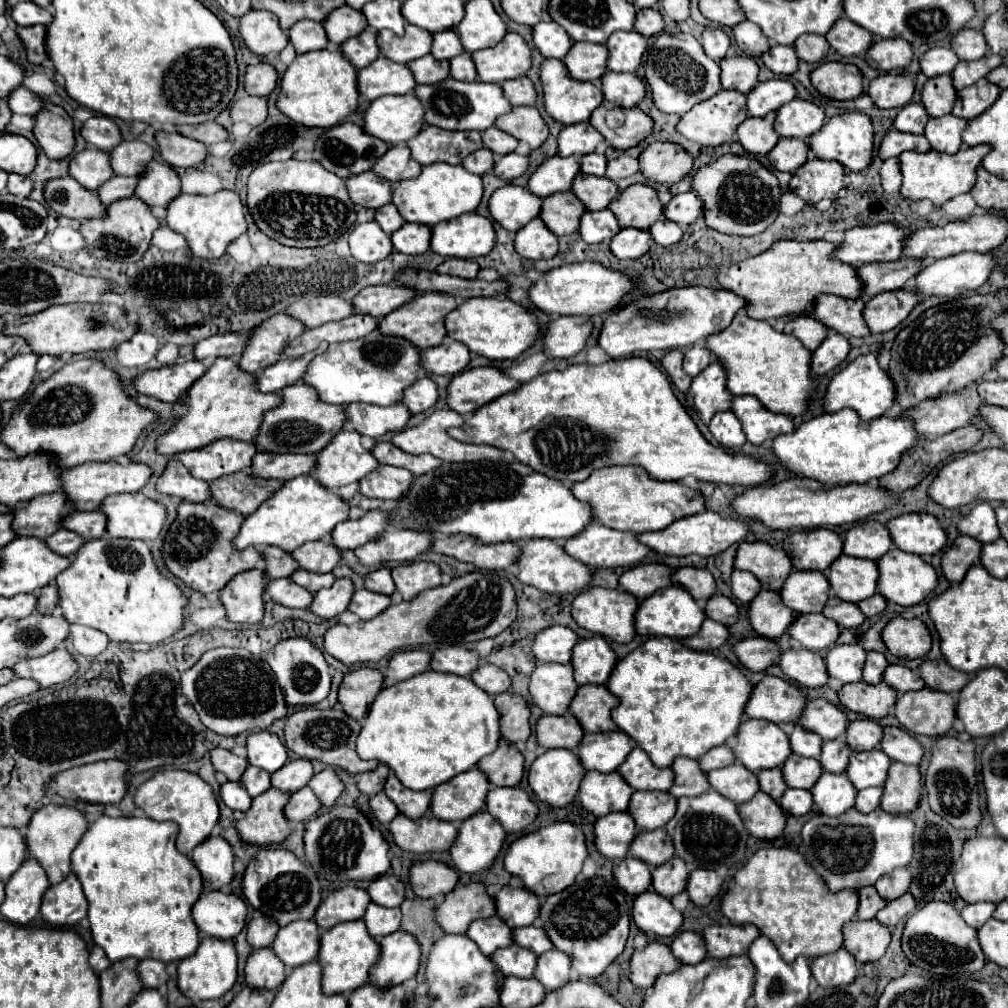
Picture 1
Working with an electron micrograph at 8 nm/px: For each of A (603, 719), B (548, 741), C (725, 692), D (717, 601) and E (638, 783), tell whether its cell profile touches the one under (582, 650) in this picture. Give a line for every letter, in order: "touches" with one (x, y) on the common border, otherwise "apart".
A: touches (592, 683)
B: apart
C: touches (611, 671)
D: apart
E: apart

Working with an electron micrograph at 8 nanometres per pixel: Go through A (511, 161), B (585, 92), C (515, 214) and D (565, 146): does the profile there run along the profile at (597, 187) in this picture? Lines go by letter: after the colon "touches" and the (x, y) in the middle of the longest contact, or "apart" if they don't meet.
A: apart
B: apart
C: apart
D: apart

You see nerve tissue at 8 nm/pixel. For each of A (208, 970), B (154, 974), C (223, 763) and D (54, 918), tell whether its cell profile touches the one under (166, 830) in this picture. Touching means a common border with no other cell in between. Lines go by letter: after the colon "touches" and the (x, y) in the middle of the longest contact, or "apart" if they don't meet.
A: touches (193, 952)
B: touches (153, 959)
C: apart
D: touches (83, 892)

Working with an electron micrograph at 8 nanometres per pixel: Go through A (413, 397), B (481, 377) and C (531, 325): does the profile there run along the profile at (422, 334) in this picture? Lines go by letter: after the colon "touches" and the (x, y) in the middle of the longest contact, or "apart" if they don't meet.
A: apart
B: apart
C: touches (445, 316)

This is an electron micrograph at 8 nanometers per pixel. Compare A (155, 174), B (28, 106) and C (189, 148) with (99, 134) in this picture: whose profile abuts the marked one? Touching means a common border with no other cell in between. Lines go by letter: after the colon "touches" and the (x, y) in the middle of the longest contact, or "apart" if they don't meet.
A: apart
B: apart
C: apart

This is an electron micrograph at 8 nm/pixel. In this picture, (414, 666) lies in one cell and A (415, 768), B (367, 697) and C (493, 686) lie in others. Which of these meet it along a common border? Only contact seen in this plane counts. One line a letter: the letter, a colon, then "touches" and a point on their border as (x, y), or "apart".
A: touches (406, 679)
B: touches (382, 679)
C: apart

